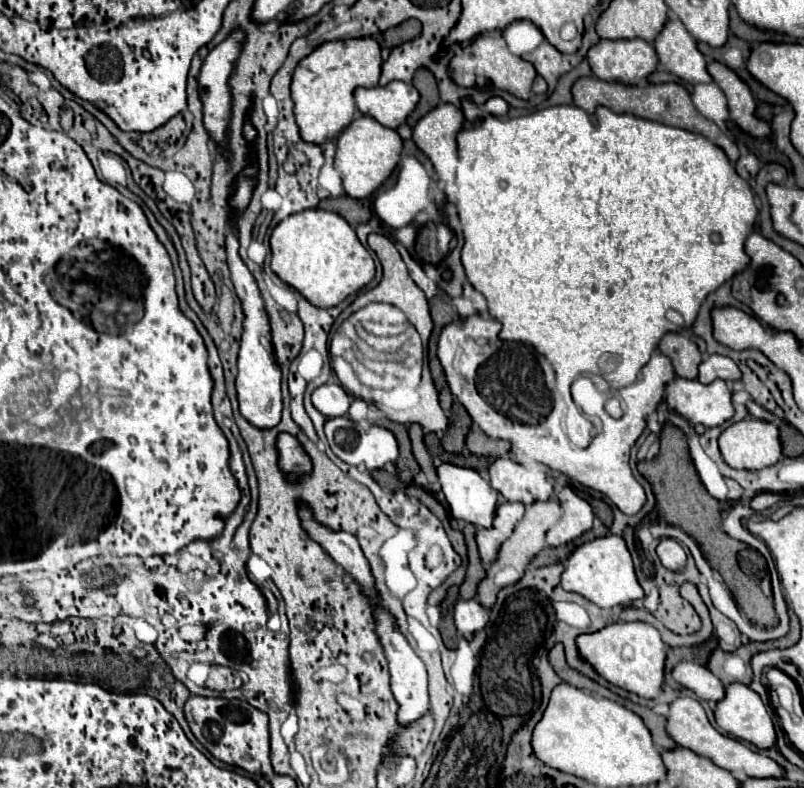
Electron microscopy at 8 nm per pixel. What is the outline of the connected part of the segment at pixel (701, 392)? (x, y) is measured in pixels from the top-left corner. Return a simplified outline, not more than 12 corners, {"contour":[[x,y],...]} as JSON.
{"contour":[[675,377],[669,409],[693,425],[717,427],[733,417],[723,379],[703,385]]}

